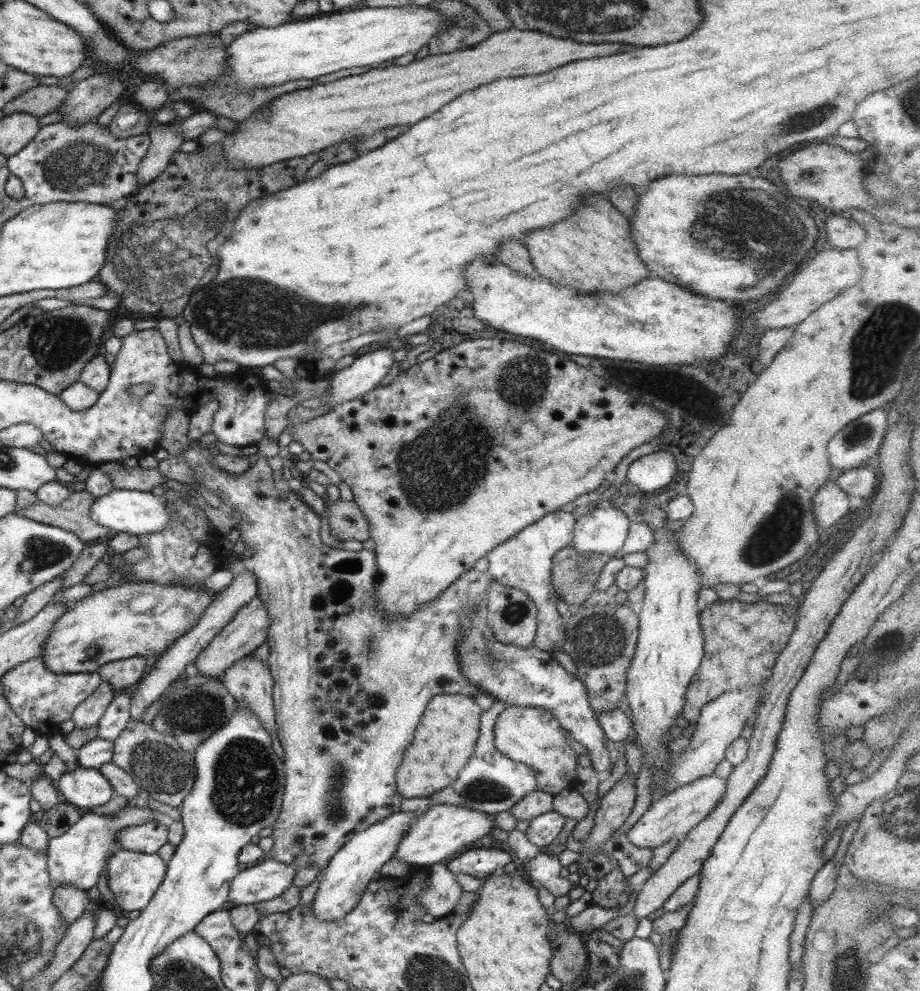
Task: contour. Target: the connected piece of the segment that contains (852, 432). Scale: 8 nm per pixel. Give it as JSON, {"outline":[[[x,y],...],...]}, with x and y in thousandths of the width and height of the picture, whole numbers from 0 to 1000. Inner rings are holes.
{"outline":[[[964,411],[948,414],[916,430],[900,447],[899,457],[903,474],[918,477],[930,472],[951,468],[955,452],[961,444],[961,436],[965,434]]]}

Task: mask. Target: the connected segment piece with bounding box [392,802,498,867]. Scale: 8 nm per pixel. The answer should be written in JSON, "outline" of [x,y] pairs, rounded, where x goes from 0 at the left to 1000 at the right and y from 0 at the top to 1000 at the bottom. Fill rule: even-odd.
{"outline":[[[474,809],[446,832],[426,867],[454,875],[478,871],[502,858],[507,860],[516,855],[522,846],[534,843],[537,835],[541,834],[538,830],[538,823],[533,820],[515,818],[502,812],[491,813]]]}

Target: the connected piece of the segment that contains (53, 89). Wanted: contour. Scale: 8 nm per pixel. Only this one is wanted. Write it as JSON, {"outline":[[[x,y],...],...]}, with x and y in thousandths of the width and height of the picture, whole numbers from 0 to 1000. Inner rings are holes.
{"outline":[[[46,86],[34,89],[32,92],[12,101],[4,109],[3,114],[10,116],[18,113],[33,114],[45,120],[67,109],[73,98],[73,89],[63,86]]]}

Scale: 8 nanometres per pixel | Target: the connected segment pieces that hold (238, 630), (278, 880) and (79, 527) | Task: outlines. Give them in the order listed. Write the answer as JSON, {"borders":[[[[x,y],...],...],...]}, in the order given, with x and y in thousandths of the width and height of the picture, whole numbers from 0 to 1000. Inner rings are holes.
{"borders":[[[[282,599],[275,601],[258,616],[254,624],[228,647],[228,650],[216,658],[211,668],[217,677],[215,681],[240,683],[255,667],[273,660],[290,646],[293,629],[292,618],[286,608],[286,603]]],[[[296,867],[282,869],[275,875],[265,877],[252,889],[249,911],[276,913],[307,903],[316,894],[324,882],[324,875]]],[[[93,493],[80,494],[67,509],[54,511],[41,506],[33,513],[17,513],[14,518],[79,537],[87,545],[98,549],[113,543],[121,535],[99,522],[99,511],[104,504]]]]}

